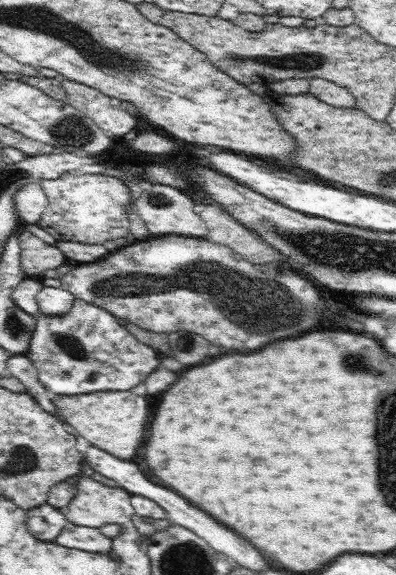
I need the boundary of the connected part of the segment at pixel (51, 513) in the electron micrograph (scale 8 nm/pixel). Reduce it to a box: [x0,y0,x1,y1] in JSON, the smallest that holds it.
[26,503,68,541]

